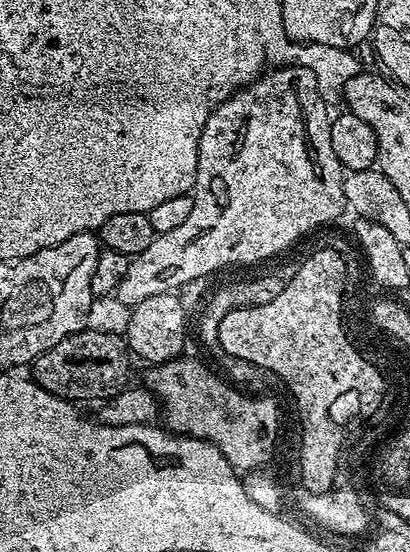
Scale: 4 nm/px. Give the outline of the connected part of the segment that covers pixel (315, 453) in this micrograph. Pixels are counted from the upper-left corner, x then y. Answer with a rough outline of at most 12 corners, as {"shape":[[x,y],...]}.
{"shape":[[336,251],[218,325],[224,355],[288,378],[299,486],[333,480],[338,425],[378,398],[336,324]]}

